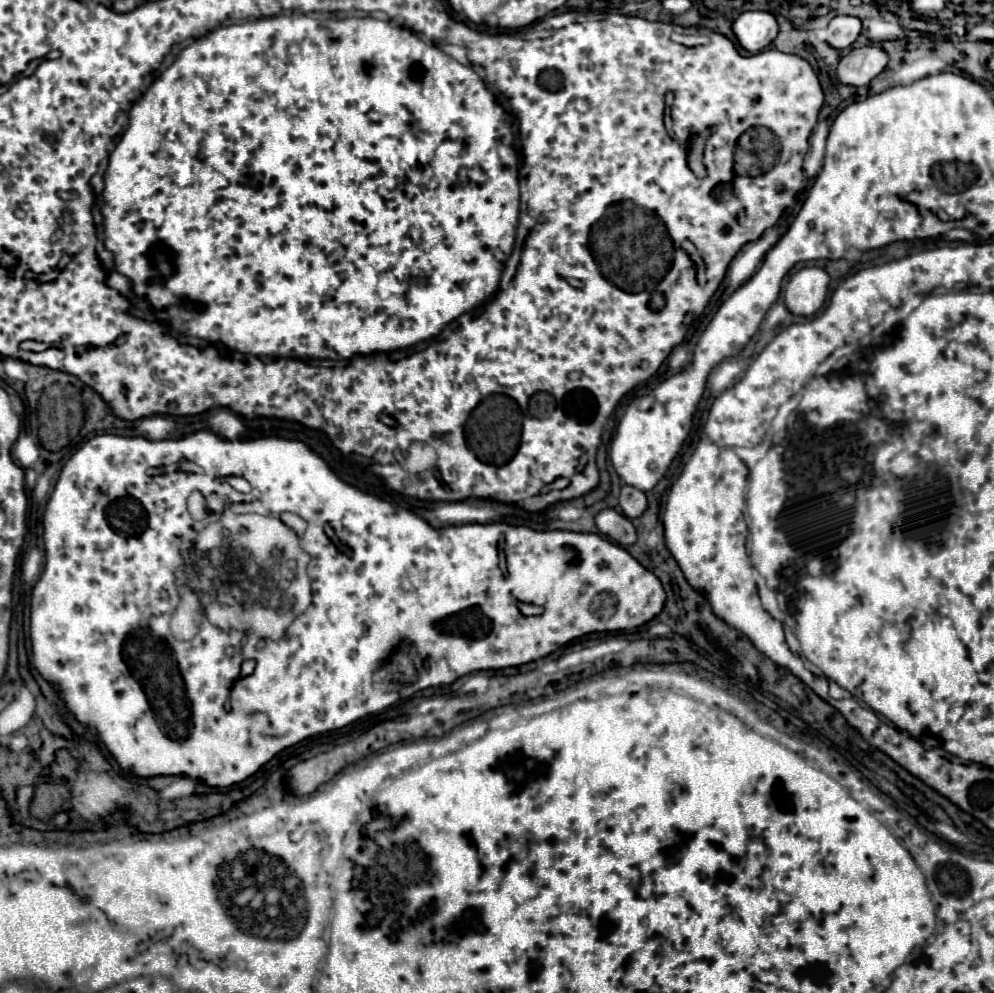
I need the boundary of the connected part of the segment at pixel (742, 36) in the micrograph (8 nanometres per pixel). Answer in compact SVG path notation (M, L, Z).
M743 12L733 22L733 34L743 50L757 54L769 46L779 32L777 20L769 12Z

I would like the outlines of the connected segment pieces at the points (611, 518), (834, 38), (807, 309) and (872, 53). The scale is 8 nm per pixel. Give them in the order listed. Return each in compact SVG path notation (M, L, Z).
M613 508L601 510L597 514L595 522L597 522L597 528L617 544L629 546L629 544L633 544L637 540L637 532L635 532L635 526L631 524L631 520L625 518L623 514L615 512Z
M835 16L827 26L827 44L831 48L849 48L861 34L861 20L855 16Z
M801 268L785 286L785 304L797 316L813 316L825 302L829 274L821 268Z
M877 46L853 48L839 60L837 78L845 86L867 86L887 66L885 50Z

